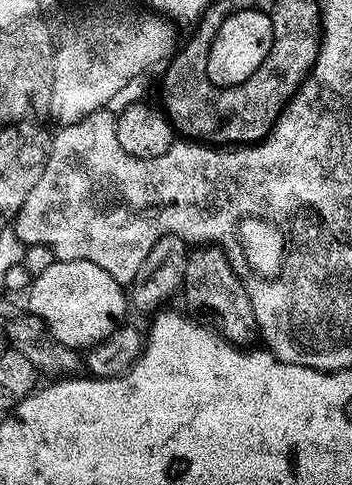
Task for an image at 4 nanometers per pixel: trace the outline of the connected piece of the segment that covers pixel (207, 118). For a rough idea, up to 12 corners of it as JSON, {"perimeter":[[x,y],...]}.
{"perimeter":[[177,49],[161,103],[182,136],[213,145],[256,144],[293,98],[263,93],[267,117],[231,117],[208,79],[208,59],[187,69]]}

